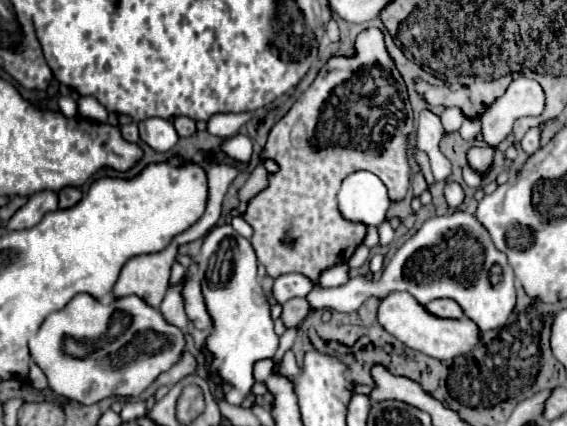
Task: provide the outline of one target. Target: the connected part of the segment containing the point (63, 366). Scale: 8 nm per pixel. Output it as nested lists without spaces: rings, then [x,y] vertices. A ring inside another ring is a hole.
[[[79,293],[67,307],[53,311],[29,339],[31,361],[45,373],[53,393],[81,403],[95,405],[107,397],[139,397],[161,373],[181,361],[185,351],[185,331],[169,323],[163,313],[147,305],[137,295],[121,297],[109,305],[93,295]],[[115,311],[131,315],[131,327],[117,337],[109,335],[111,315]],[[149,331],[157,333],[155,347],[149,345]],[[119,351],[119,357],[111,357]]]

